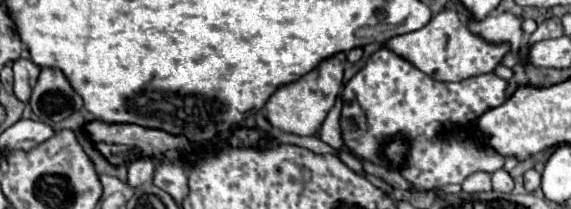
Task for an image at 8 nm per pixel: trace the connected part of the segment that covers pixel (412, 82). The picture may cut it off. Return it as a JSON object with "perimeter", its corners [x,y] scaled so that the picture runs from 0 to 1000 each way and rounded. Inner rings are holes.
{"perimeter":[[[665,234],[648,273],[641,321],[630,330],[613,378],[613,397],[599,445],[602,512],[595,550],[595,617],[599,617],[602,703],[627,761],[641,761],[648,780],[683,799],[683,780],[669,751],[673,694],[680,694],[694,646],[708,656],[708,675],[715,684],[715,732],[711,732],[711,770],[694,818],[704,828],[704,847],[722,885],[718,914],[757,914],[792,876],[809,876],[816,847],[837,818],[865,828],[883,799],[886,751],[879,751],[869,713],[848,694],[851,656],[834,627],[834,569],[851,531],[876,512],[890,474],[886,426],[890,426],[890,388],[876,378],[865,349],[820,368],[802,397],[774,397],[739,349],[732,321],[725,321],[718,292],[694,263],[690,244]],[[806,608],[823,608],[820,656],[806,646]]]}

